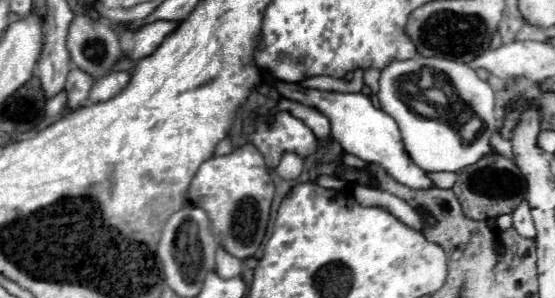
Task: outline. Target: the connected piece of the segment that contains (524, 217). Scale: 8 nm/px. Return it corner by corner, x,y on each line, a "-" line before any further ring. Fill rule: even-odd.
526,201
520,203
520,207
516,207
516,211
512,213
512,221
514,221
514,229
522,235
522,237
536,237
536,229
534,229
534,221
530,215
530,207

